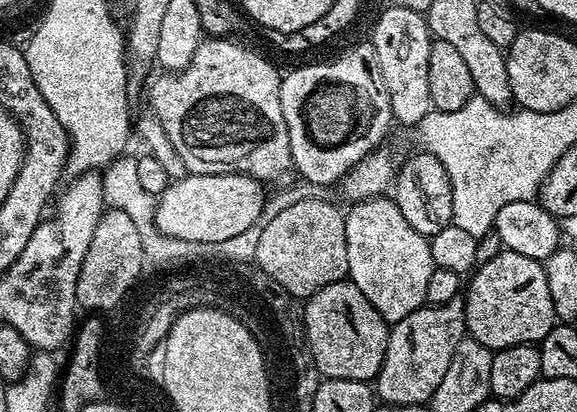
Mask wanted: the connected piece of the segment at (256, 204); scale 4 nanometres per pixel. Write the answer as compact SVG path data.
M194 175L169 182L158 197L156 227L162 234L201 245L218 242L243 233L258 221L263 213L266 187L253 175Z

